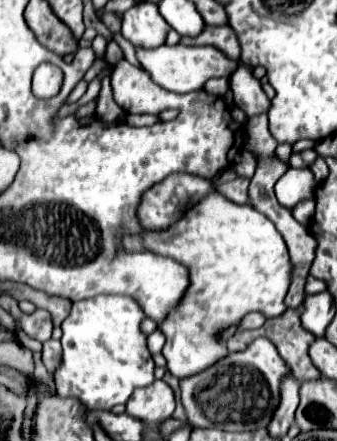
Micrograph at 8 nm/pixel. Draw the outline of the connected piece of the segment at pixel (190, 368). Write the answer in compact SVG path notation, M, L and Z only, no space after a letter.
M213 193L191 207L169 231L125 237L123 245L127 251L147 249L189 267L191 285L185 299L159 325L167 337L163 347L167 371L177 379L197 375L227 355L225 345L217 341L217 333L223 327L241 321L251 311L259 311L265 317L279 317L287 311L283 299L293 273L287 243L275 223L251 205L237 205L221 193Z

